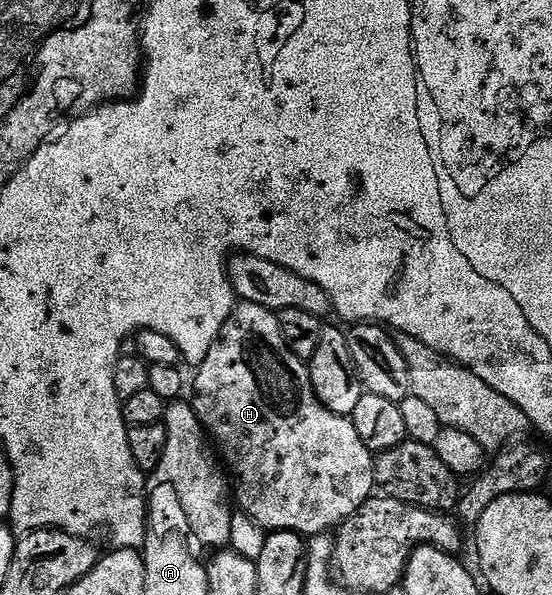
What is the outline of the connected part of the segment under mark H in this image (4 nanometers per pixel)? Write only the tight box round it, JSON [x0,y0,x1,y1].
[190,301,377,539]

